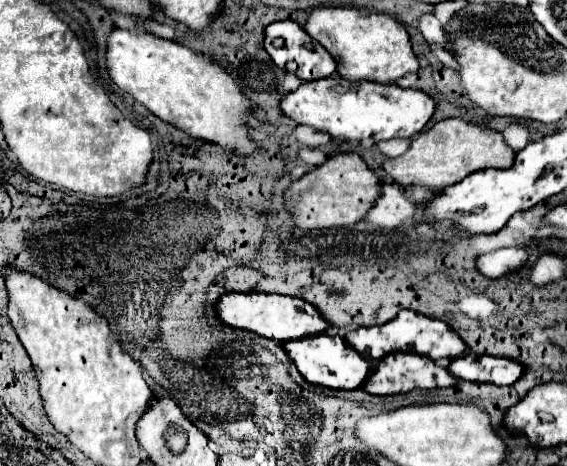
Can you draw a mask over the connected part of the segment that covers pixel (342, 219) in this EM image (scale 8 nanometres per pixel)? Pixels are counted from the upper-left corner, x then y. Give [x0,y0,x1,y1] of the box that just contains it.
[283,153,379,229]

